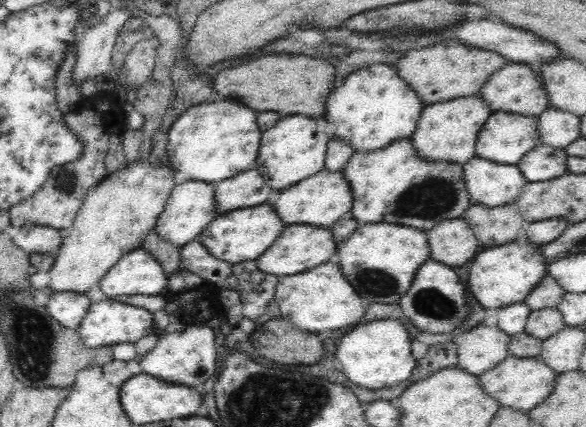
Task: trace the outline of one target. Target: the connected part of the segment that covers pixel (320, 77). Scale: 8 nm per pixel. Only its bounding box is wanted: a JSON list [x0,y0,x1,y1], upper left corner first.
[214,54,336,118]

